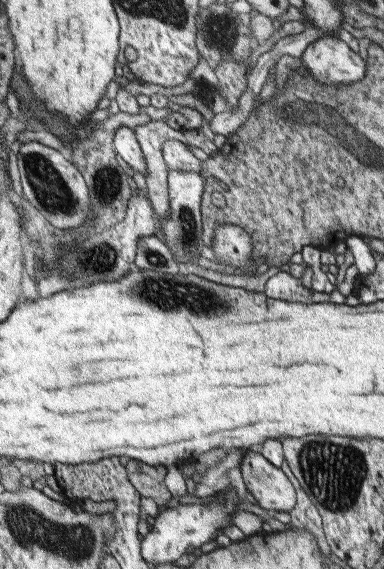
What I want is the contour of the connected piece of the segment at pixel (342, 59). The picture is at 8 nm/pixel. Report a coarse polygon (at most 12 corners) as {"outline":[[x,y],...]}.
{"outline":[[330,33],[301,59],[322,84],[359,82],[358,52]]}

